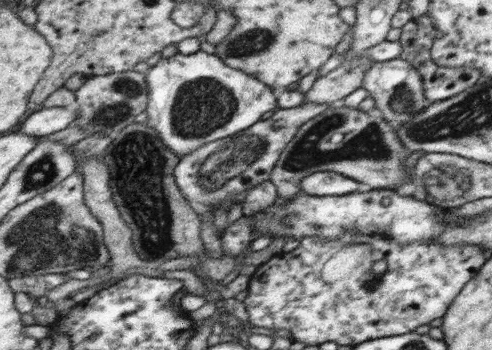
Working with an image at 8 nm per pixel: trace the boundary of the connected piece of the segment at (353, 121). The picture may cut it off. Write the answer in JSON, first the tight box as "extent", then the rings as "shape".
{"extent":[270,105,411,199],"shape":[[[344,105],[329,106],[296,131],[295,137],[281,152],[270,173],[270,180],[276,185],[277,195],[281,199],[295,197],[300,181],[315,172],[341,173],[349,179],[369,185],[371,189],[403,185],[409,183],[409,173],[405,173],[404,162],[410,154],[411,151],[400,143],[395,129],[381,115]]]}

